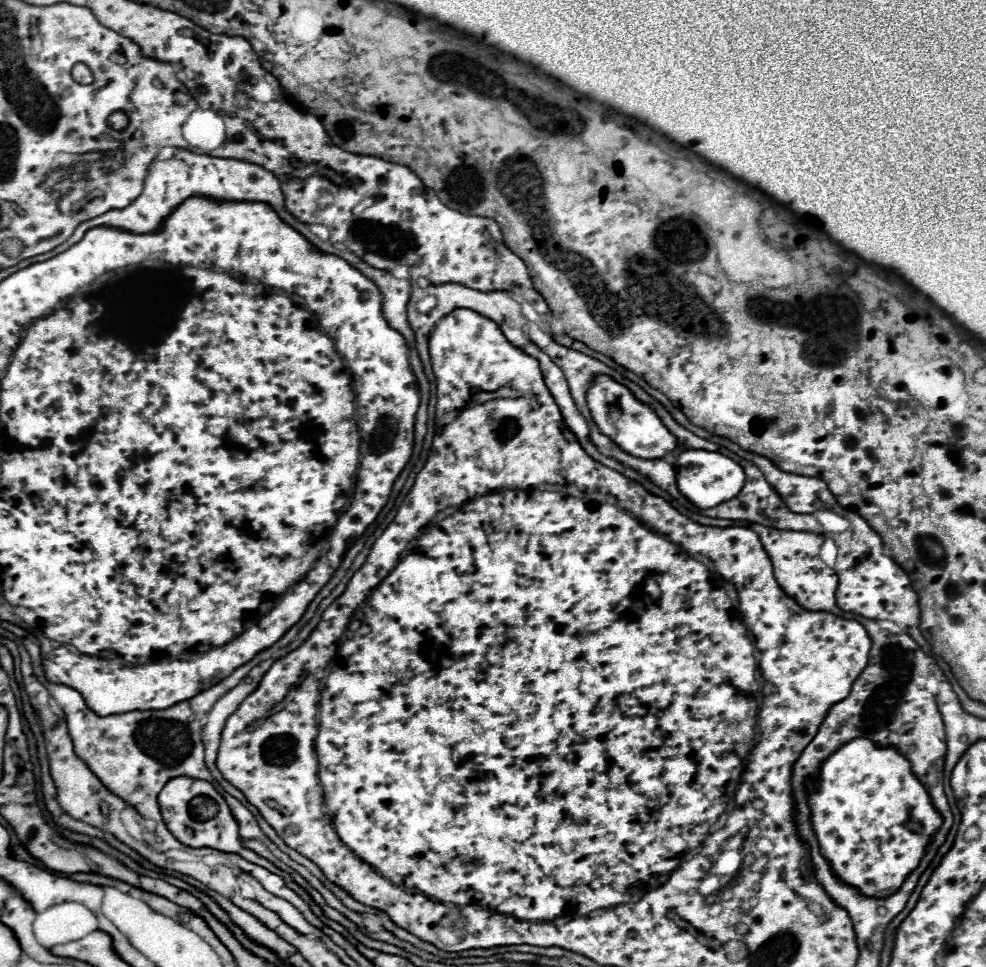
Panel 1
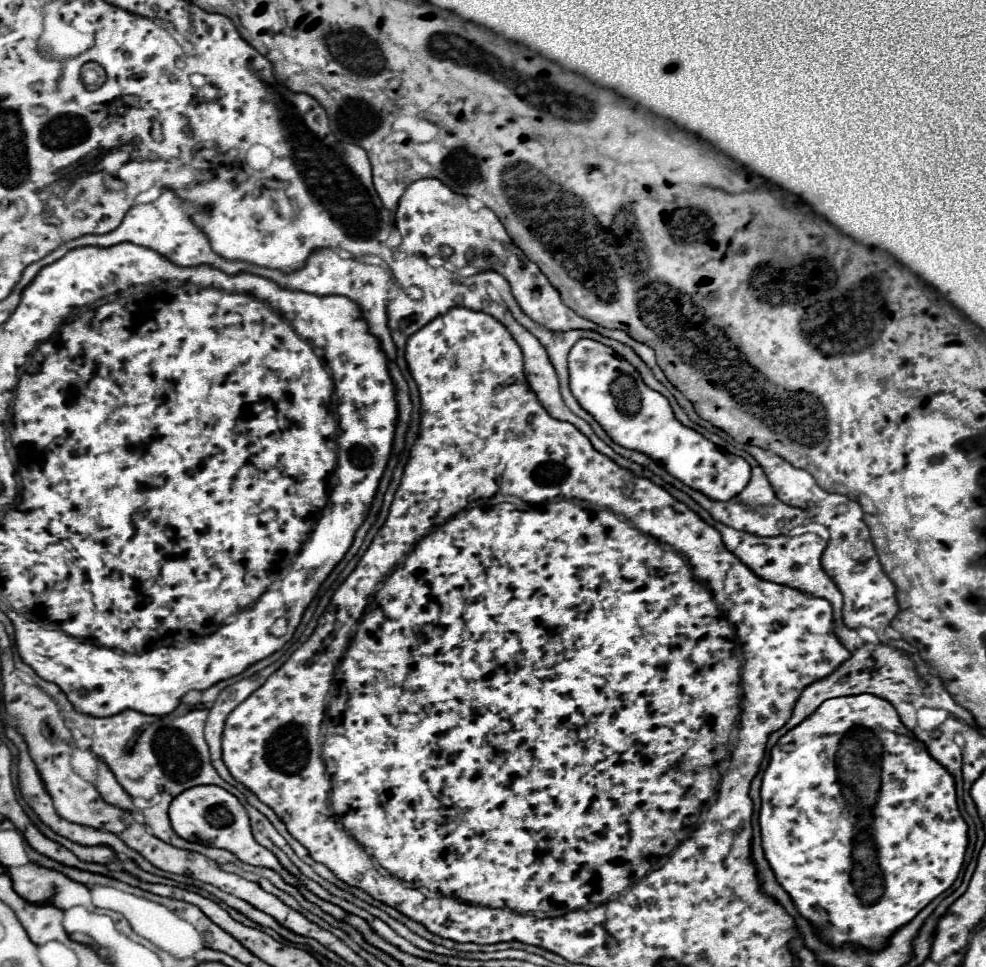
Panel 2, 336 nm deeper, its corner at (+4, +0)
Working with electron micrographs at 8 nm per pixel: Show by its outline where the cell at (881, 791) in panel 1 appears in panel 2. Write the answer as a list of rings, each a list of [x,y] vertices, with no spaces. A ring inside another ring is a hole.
[[[872,694],[830,698],[810,718],[806,718],[800,726],[796,726],[778,740],[778,744],[772,748],[770,764],[764,770],[762,778],[760,830],[764,854],[776,874],[776,880],[792,896],[798,912],[814,924],[820,936],[832,946],[854,942],[856,946],[868,946],[870,950],[882,948],[894,930],[910,922],[930,900],[934,900],[938,894],[952,886],[964,862],[964,852],[956,850],[966,850],[968,842],[968,826],[958,812],[954,778],[926,752],[926,746],[900,722],[894,706]]]

